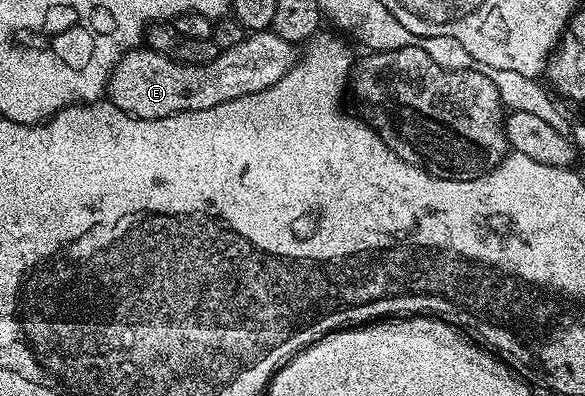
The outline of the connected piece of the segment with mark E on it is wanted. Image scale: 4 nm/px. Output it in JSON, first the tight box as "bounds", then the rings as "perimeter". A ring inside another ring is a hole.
{"bounds":[106,30,297,118],"perimeter":[[[271,30],[252,33],[237,48],[221,50],[217,60],[204,66],[181,64],[150,48],[136,48],[124,54],[107,81],[106,97],[134,118],[164,118],[183,110],[204,110],[246,94],[256,94],[281,80],[297,61],[292,43]]]}

